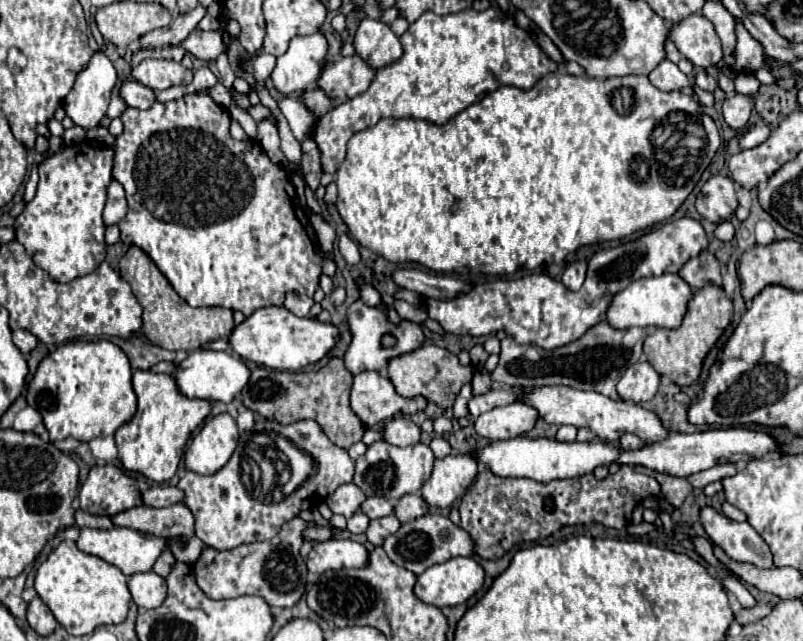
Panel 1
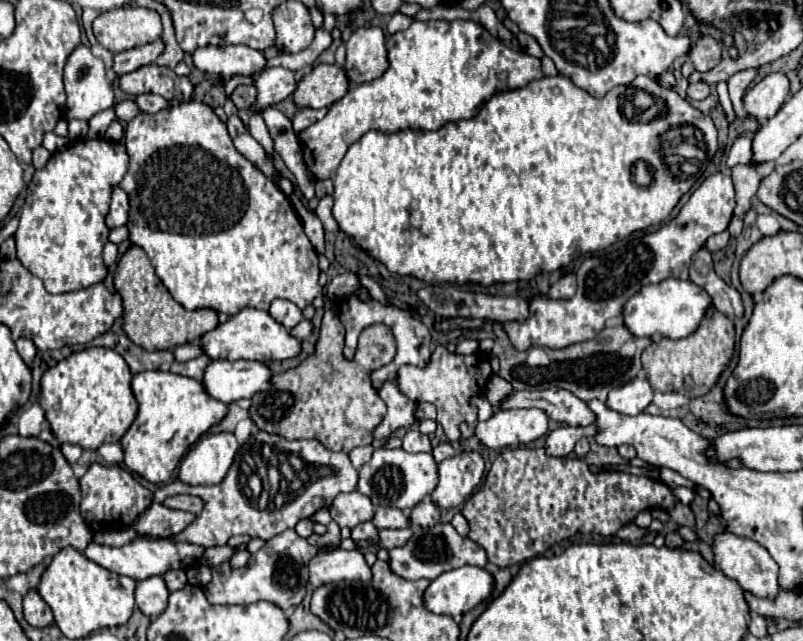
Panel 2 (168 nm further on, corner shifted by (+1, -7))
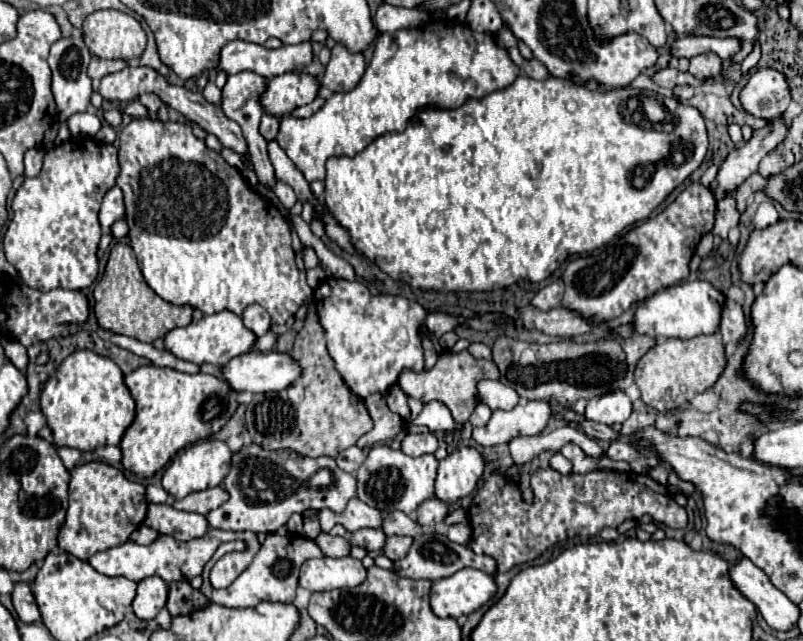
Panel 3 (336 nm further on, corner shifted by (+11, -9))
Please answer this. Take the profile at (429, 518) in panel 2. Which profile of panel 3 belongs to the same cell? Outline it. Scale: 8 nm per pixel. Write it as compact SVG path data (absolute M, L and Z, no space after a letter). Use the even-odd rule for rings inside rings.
M436 496L424 500L418 506L418 522L420 524L428 524L428 526L436 526L444 520L444 516L448 514L448 504L442 504L442 500L438 500Z

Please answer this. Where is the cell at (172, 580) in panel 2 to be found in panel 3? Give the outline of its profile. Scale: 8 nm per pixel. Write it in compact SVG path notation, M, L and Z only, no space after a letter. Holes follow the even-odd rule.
M170 582L170 594L168 594L168 612L172 616L188 616L192 612L198 612L206 608L210 600L202 596L200 590L194 590L188 582Z

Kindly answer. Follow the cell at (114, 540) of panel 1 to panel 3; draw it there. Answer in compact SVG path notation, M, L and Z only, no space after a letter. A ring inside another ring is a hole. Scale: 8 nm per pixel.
M212 528L202 538L188 540L188 542L174 540L172 536L166 536L166 534L160 534L158 540L154 540L154 544L148 544L148 546L134 544L132 540L128 540L128 542L124 542L120 546L110 548L110 550L96 552L88 562L100 574L106 574L106 576L124 576L124 578L134 580L134 582L140 582L140 580L144 580L148 576L160 576L166 582L182 582L182 580L190 582L194 576L202 574L204 564L212 558L216 548L222 542L228 542L228 540L244 540L248 544L248 550L254 552L254 556L260 550L260 542L258 542L254 532L226 532L226 530Z

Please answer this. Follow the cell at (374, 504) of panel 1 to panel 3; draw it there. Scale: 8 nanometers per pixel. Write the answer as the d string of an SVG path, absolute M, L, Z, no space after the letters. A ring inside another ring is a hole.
M390 512L384 516L384 526L382 526L386 536L418 536L422 534L422 526L414 524L412 518L408 518L404 512Z

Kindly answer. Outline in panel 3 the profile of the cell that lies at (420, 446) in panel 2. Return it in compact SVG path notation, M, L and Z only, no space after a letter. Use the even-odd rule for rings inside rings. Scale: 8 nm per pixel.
M406 434L402 440L402 452L408 456L422 456L436 452L438 440L434 434Z

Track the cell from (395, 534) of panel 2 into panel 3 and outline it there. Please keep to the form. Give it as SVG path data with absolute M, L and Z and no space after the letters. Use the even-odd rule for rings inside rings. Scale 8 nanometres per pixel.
M388 536L386 546L384 546L384 554L392 562L396 562L402 556L406 556L406 552L410 550L410 544L412 544L412 538L408 538L408 536Z

